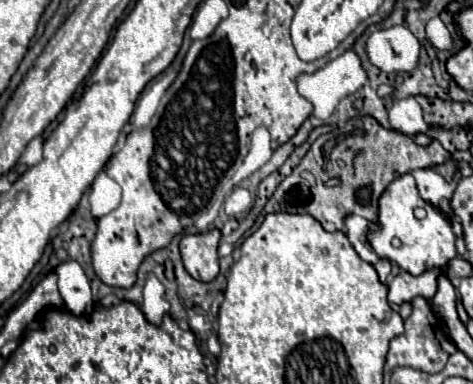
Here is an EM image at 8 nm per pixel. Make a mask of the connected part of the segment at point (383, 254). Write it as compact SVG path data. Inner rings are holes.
M403 174L397 180L393 180L381 194L379 198L379 218L377 218L377 226L369 230L367 234L369 244L373 246L373 250L377 252L379 258L387 258L389 262L397 264L401 270L419 276L421 272L429 270L429 268L445 268L447 262L451 258L455 258L457 250L455 250L455 234L451 230L451 224L431 206L427 204L415 186L415 180L411 174ZM417 206L423 206L427 210L427 216L423 220L417 220L413 216L413 210ZM399 238L401 246L393 246L391 240Z

